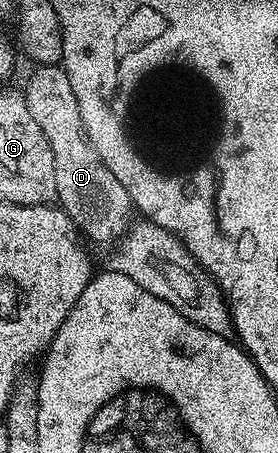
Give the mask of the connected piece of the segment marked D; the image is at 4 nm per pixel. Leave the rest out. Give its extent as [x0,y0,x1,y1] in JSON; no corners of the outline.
[22,65,134,243]

